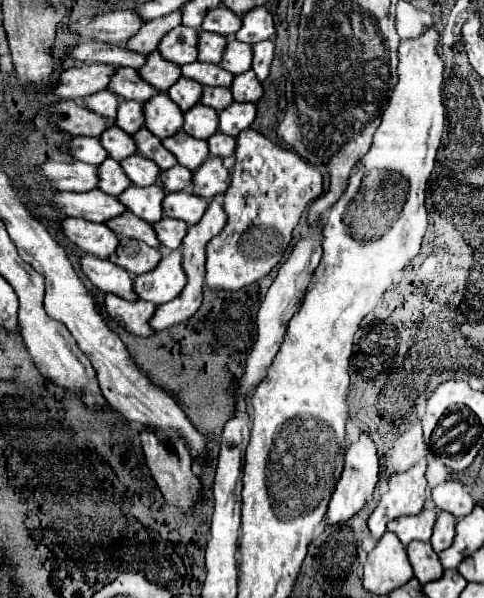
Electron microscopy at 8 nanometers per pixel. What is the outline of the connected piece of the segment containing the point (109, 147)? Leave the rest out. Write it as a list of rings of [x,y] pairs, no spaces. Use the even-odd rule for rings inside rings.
[[[117,126],[107,128],[107,132],[103,132],[103,136],[99,136],[99,140],[101,140],[103,148],[109,152],[109,156],[113,160],[117,160],[117,162],[121,162],[127,156],[131,156],[131,154],[137,152],[135,140],[127,132],[123,132],[121,128],[117,128]]]

